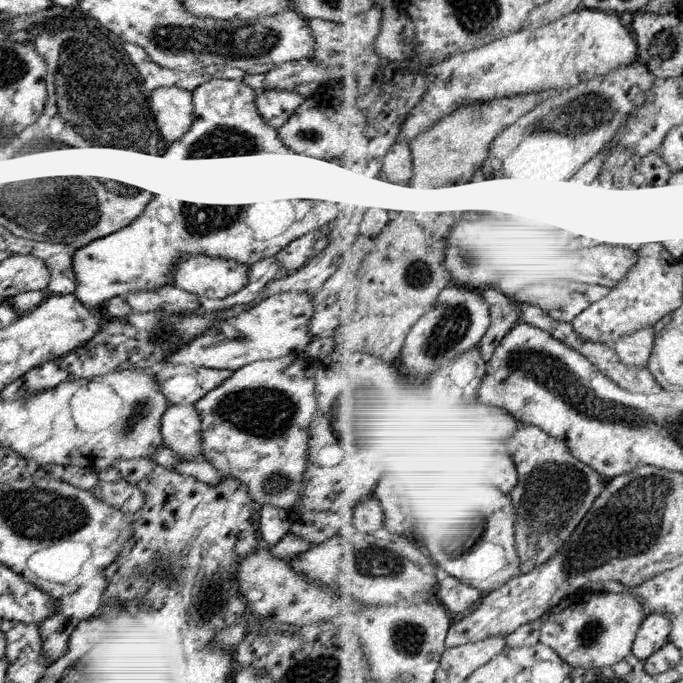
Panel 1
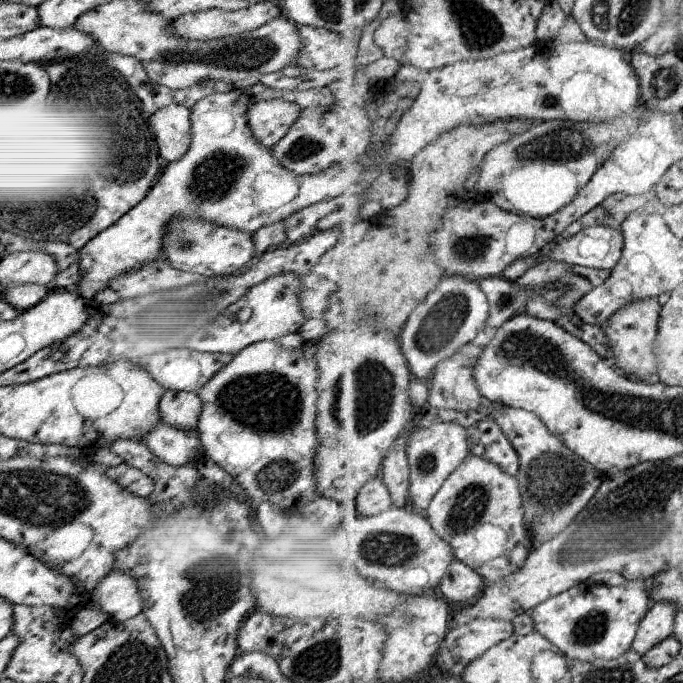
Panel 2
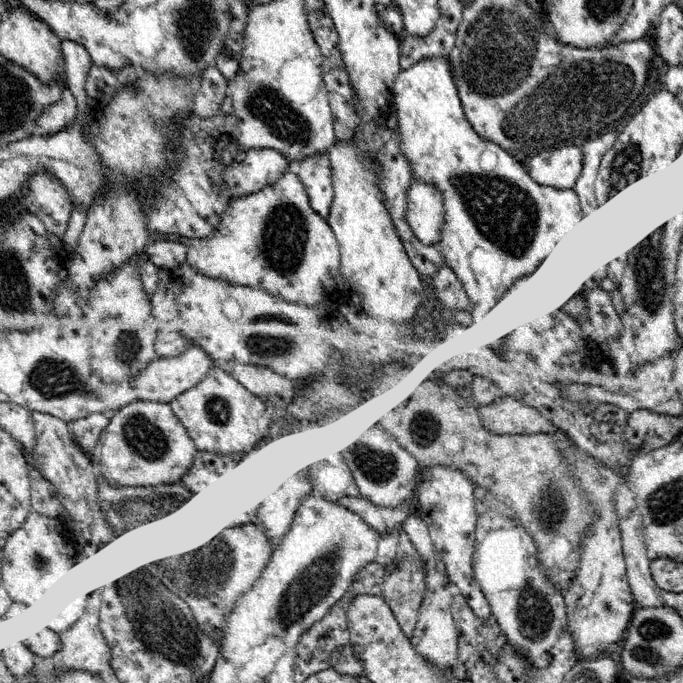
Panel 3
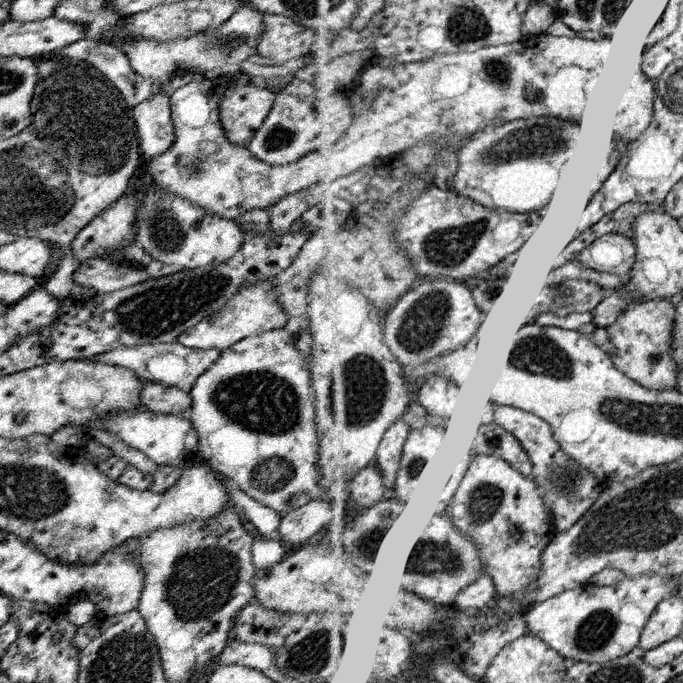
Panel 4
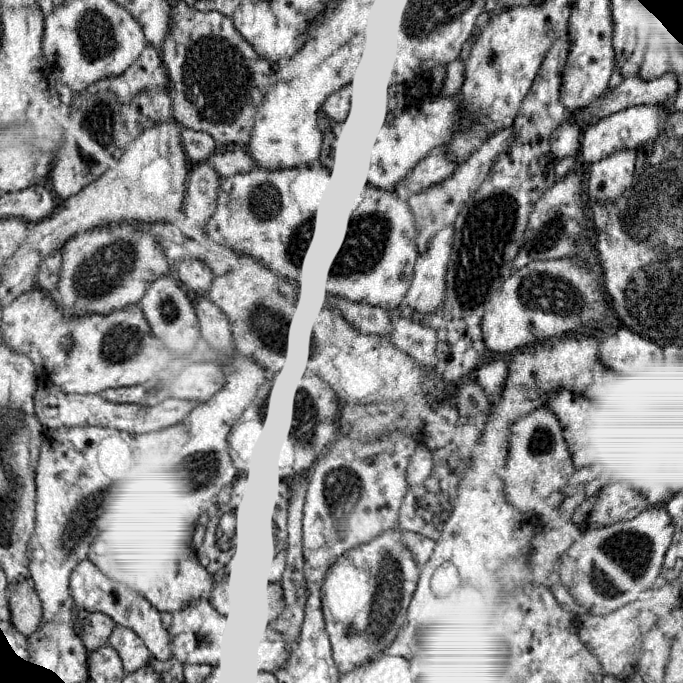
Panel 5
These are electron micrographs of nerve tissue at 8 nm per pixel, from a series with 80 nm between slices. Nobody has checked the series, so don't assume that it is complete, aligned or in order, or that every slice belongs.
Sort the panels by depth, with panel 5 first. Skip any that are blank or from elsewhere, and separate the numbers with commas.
5, 4, 2, 1, 3

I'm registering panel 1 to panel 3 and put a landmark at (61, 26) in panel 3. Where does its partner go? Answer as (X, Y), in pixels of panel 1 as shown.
(57, 647)

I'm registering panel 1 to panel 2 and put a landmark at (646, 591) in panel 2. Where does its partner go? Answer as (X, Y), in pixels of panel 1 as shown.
(646, 597)

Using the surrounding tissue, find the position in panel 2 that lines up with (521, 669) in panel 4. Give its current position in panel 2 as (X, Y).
(514, 666)

